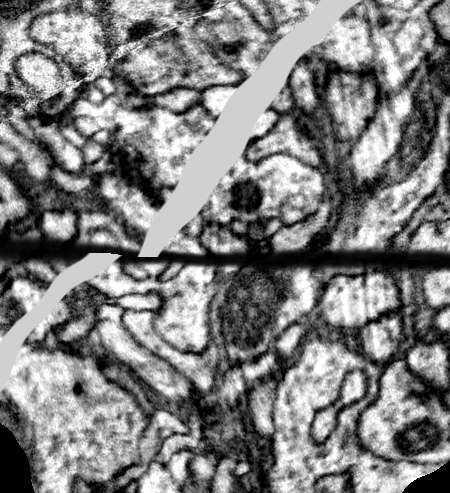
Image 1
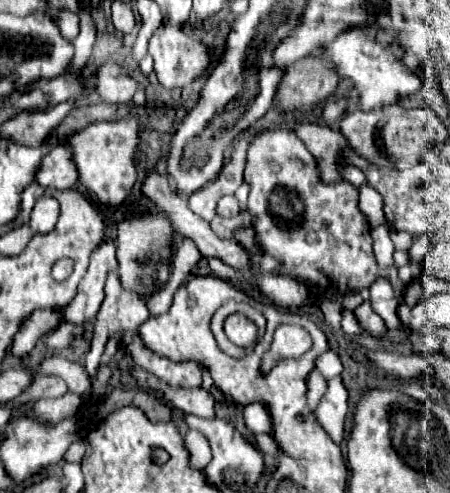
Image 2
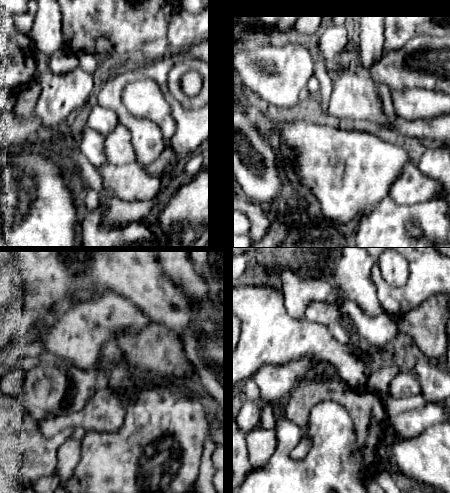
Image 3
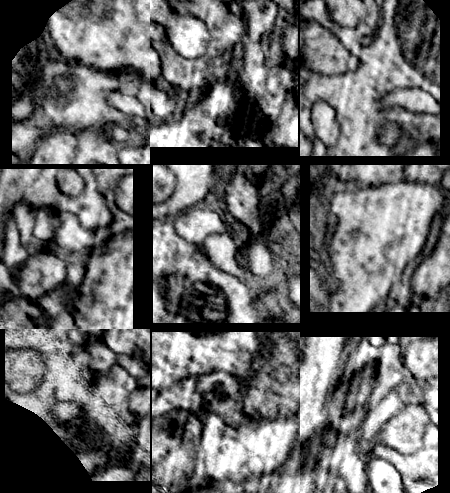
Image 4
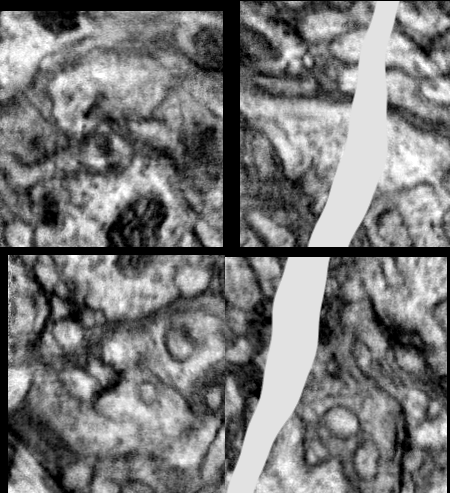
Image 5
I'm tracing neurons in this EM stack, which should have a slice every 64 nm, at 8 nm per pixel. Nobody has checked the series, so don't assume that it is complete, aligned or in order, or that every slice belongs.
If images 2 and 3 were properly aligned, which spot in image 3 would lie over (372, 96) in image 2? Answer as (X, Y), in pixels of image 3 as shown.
(74, 347)

